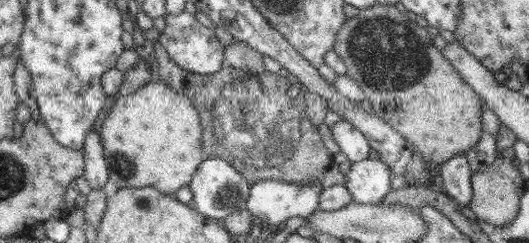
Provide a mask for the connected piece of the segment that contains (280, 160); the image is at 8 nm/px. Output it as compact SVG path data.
M159 41L151 45L149 56L149 60L158 63L158 79L190 98L197 108L202 128L203 151L209 153L211 157L227 160L251 185L263 180L279 180L297 185L321 182L325 172L334 164L333 156L326 150L318 127L311 124L305 112L307 89L295 76L283 71L273 74L266 70L261 75L255 75L228 65L223 66L215 74L193 74L177 66Z

